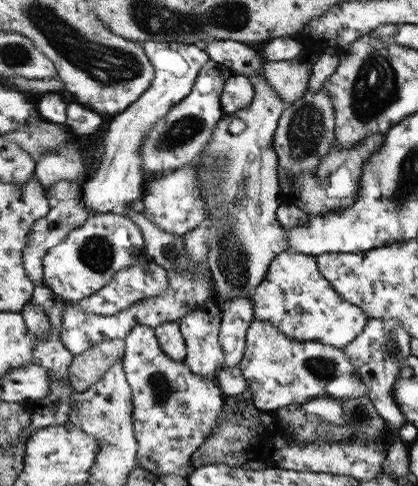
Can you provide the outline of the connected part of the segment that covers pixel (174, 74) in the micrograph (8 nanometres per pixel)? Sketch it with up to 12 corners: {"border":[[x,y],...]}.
{"border":[[141,42],[152,86],[117,114],[81,190],[93,216],[143,198],[141,145],[191,94],[198,44]]}

